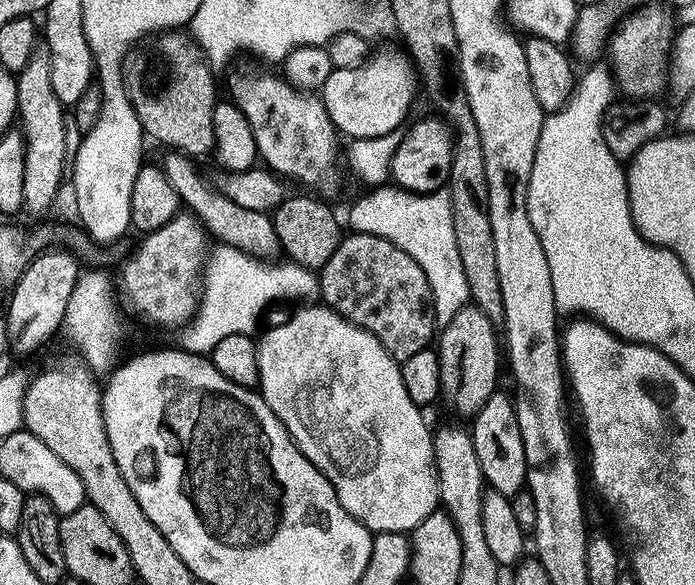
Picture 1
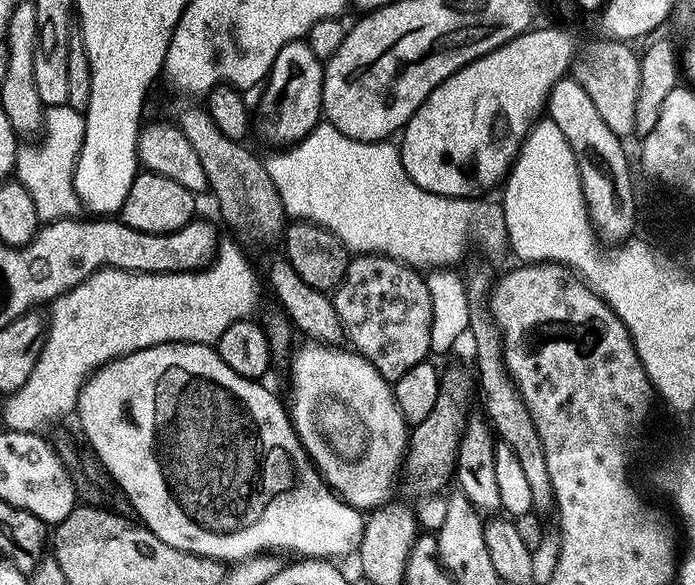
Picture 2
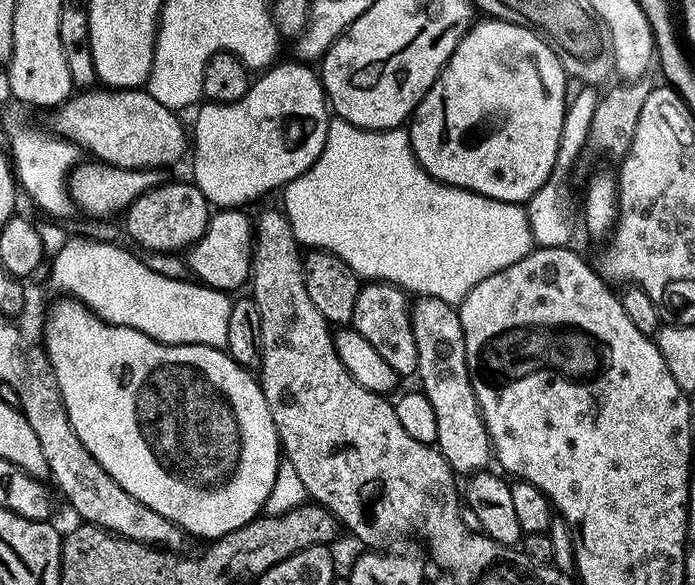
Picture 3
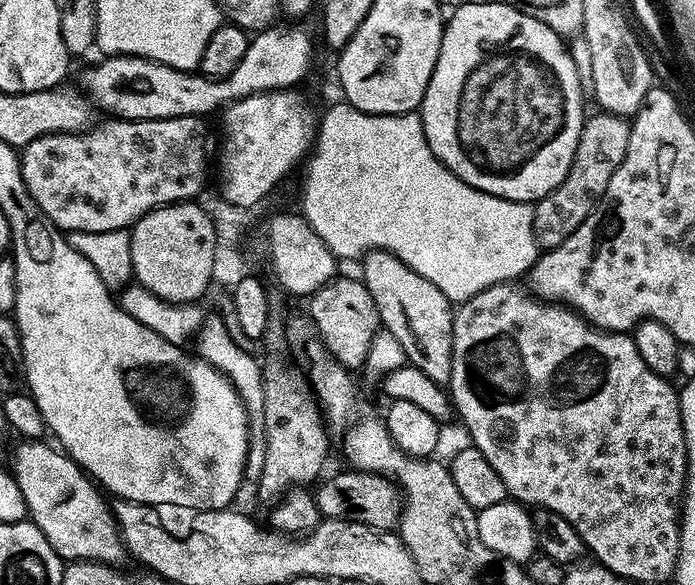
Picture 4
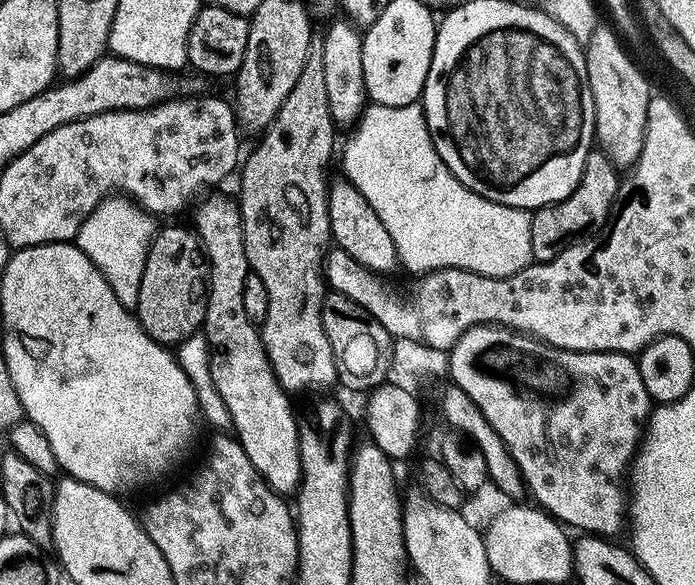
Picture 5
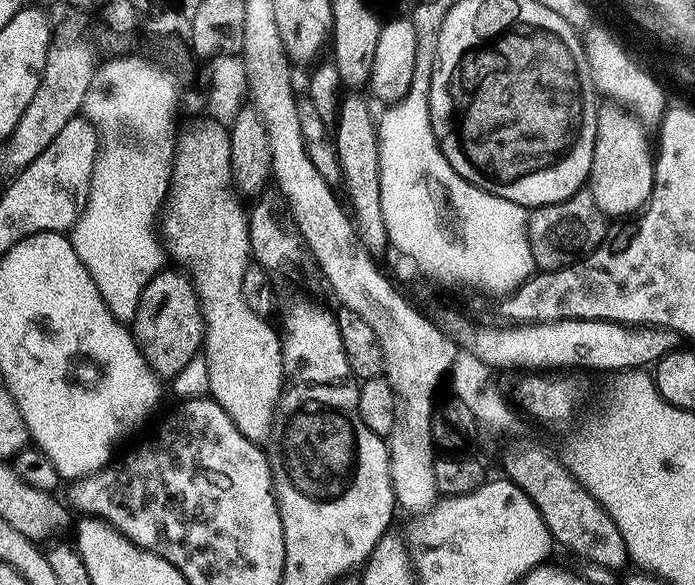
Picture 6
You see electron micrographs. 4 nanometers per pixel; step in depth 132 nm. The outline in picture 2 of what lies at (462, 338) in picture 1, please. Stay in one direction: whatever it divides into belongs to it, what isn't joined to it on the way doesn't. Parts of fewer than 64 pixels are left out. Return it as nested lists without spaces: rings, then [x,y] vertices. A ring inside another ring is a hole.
[[[447,368],[442,374],[442,383],[438,402],[430,414],[422,422],[413,425],[409,431],[408,446],[405,449],[405,458],[402,465],[403,479],[407,479],[411,488],[420,496],[432,496],[438,494],[448,482],[453,479],[456,469],[457,450],[460,445],[460,434],[466,423],[464,409],[468,404],[466,398],[474,382],[460,368]]]

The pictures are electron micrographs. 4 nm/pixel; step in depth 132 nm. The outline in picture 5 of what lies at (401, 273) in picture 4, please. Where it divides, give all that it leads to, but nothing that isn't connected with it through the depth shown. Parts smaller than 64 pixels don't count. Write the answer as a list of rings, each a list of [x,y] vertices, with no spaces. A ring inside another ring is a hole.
[[[347,178],[339,179],[333,179],[327,185],[331,239],[335,247],[346,250],[354,262],[366,266],[371,272],[385,274],[394,271],[398,268],[398,257],[394,238],[390,238],[390,230],[382,226],[382,218],[374,214],[374,206],[366,202],[364,195]]]

